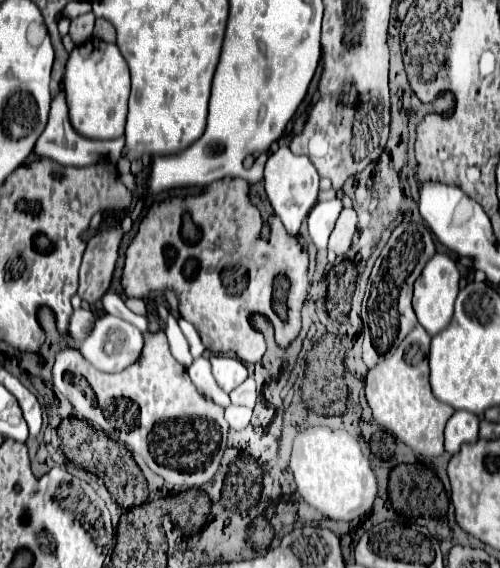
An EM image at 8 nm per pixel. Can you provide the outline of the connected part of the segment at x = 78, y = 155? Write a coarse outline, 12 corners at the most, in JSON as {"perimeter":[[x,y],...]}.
{"perimeter":[[65,95],[49,111],[33,155],[84,167],[107,157],[116,167],[125,137],[95,141],[73,133]]}

